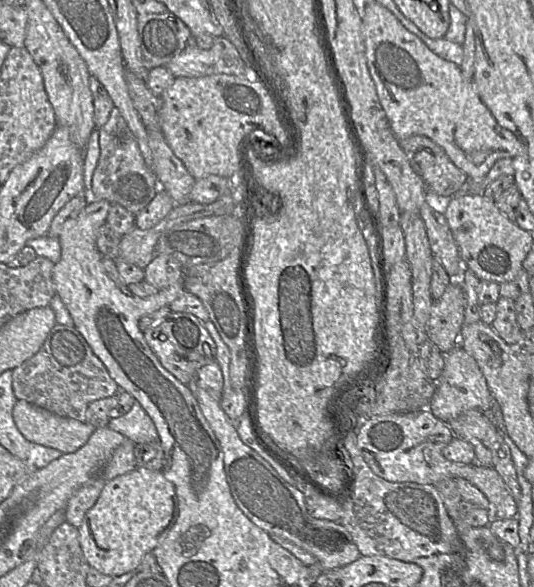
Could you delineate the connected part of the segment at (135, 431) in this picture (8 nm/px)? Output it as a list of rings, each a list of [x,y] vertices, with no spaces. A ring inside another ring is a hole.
[[[137,402],[126,414],[111,418],[107,427],[123,434],[135,444],[159,441],[159,435],[155,424]]]

